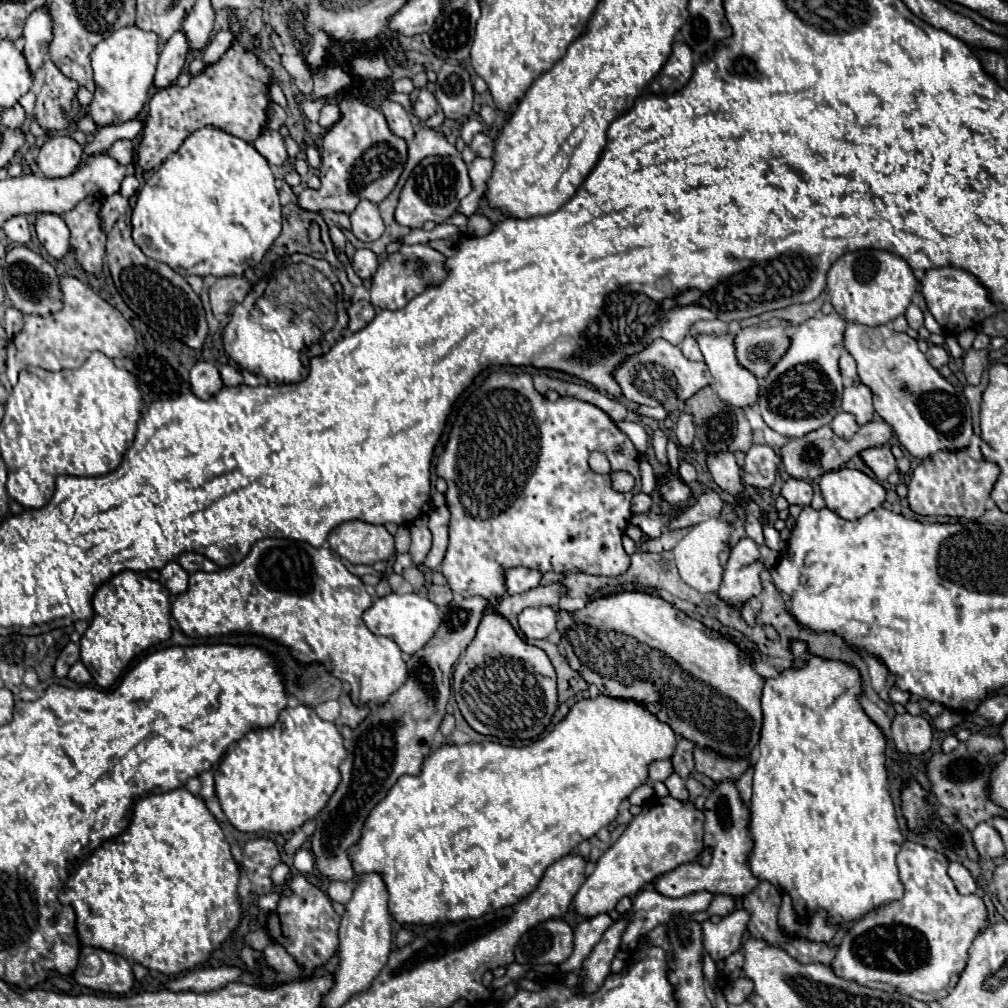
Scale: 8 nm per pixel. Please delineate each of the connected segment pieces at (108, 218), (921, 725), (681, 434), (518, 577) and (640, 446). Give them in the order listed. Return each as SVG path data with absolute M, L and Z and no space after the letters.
M121 194L103 198L101 210L99 210L99 220L101 220L103 232L109 232L113 228L113 224L119 220L119 216L125 214L125 210L127 210L127 200Z
M897 714L891 724L891 736L897 744L897 750L909 754L923 754L931 746L931 724L923 716Z
M685 410L681 412L681 416L679 416L679 420L677 420L677 428L675 428L675 432L677 432L677 440L679 440L679 444L685 446L685 448L689 448L691 442L693 442L693 434L695 434L693 416L691 416L689 412L685 412Z
M507 568L507 570L503 570L503 576L505 576L507 594L527 592L527 590L539 586L539 580L541 580L541 572L535 572L529 568Z
M621 420L617 426L631 438L631 442L635 444L635 448L637 448L641 454L645 454L647 442L643 440L643 426L639 426L639 424L635 424L635 422L629 422L629 420Z

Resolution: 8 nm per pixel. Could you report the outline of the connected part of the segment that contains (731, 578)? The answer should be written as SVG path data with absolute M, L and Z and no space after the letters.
M749 536L741 538L731 548L729 560L725 564L723 580L717 590L719 598L739 608L743 602L747 602L749 598L761 592L761 582L759 582L761 570L763 570L763 562L755 540Z

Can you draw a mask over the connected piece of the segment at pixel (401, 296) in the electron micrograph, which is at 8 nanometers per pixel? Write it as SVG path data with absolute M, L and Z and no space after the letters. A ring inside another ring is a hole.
M427 244L401 246L395 254L387 256L379 264L379 268L373 276L373 284L371 284L371 304L375 308L385 308L385 310L405 308L405 304L411 298L423 294L431 286L439 286L447 278L445 262L447 262L447 258Z

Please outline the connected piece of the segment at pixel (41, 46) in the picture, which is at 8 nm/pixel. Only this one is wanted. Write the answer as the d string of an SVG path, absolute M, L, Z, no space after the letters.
M37 8L25 22L23 28L23 56L27 60L31 76L35 76L43 68L43 60L47 56L47 48L51 42L51 16L45 14L45 8Z

